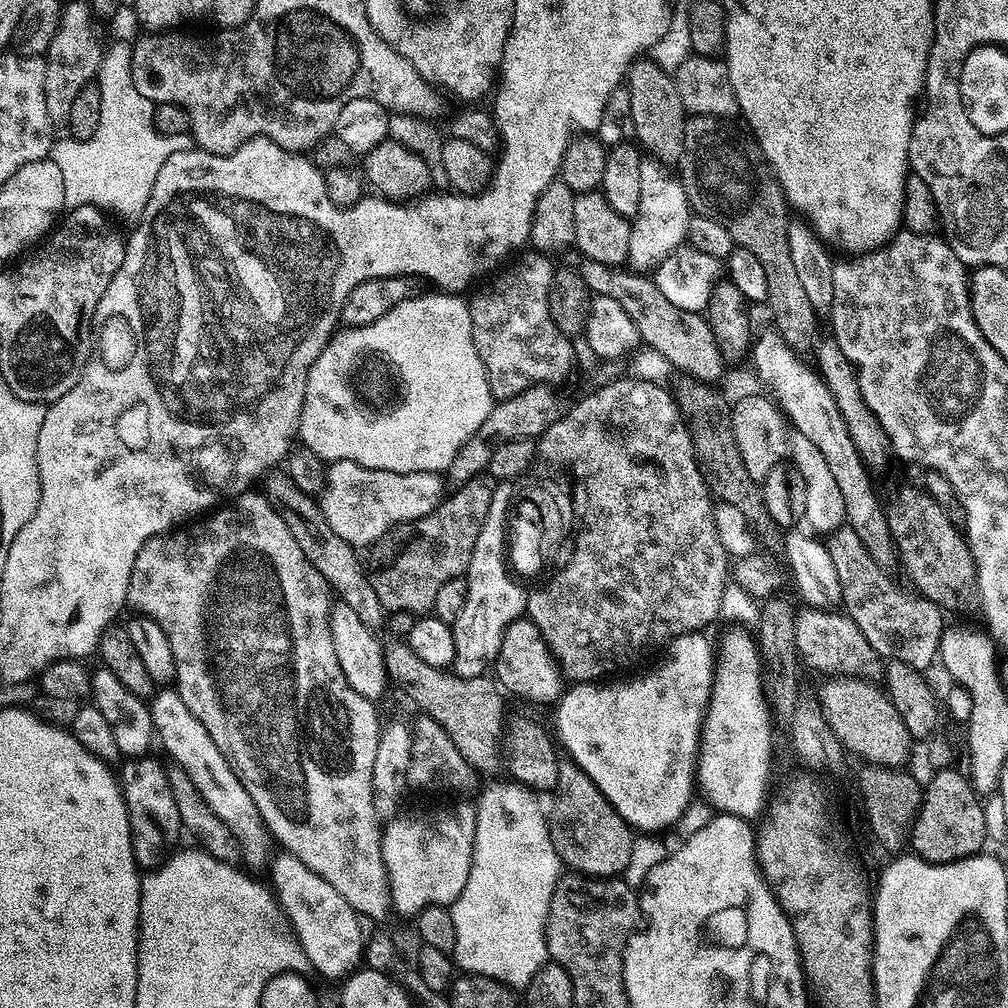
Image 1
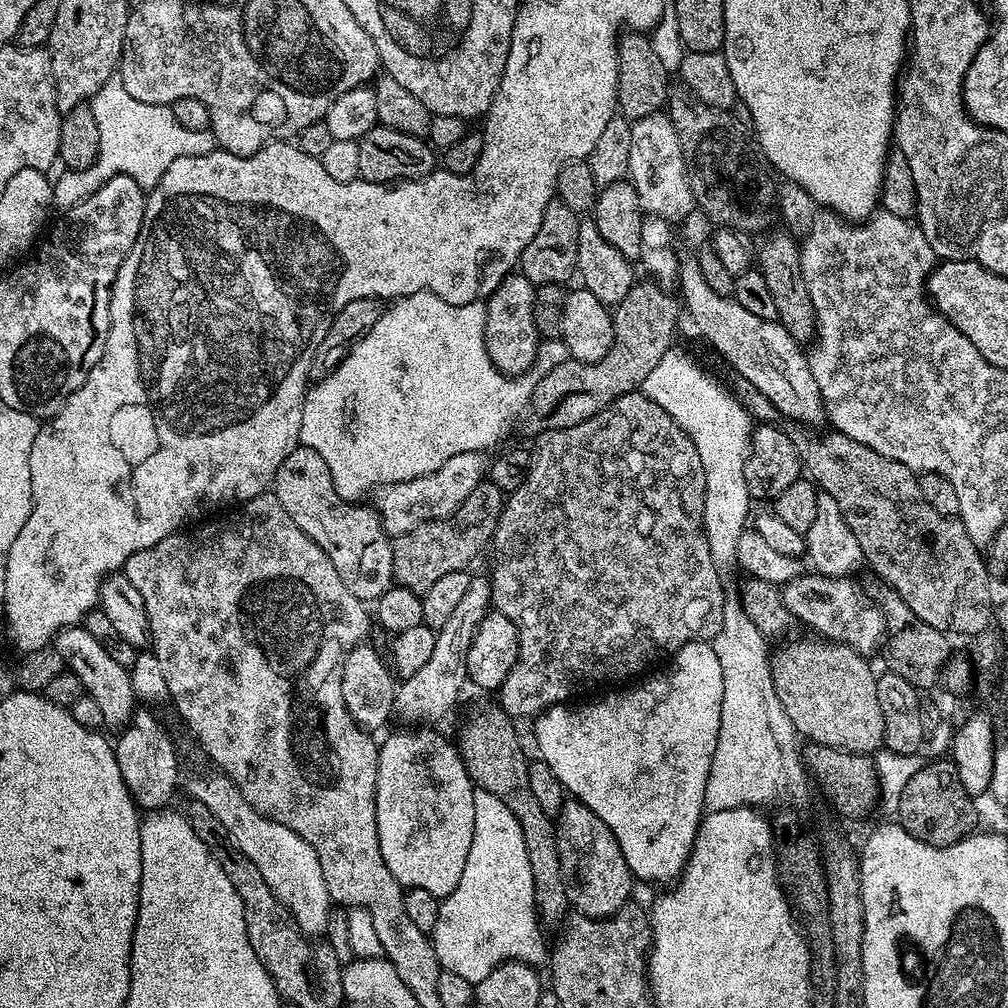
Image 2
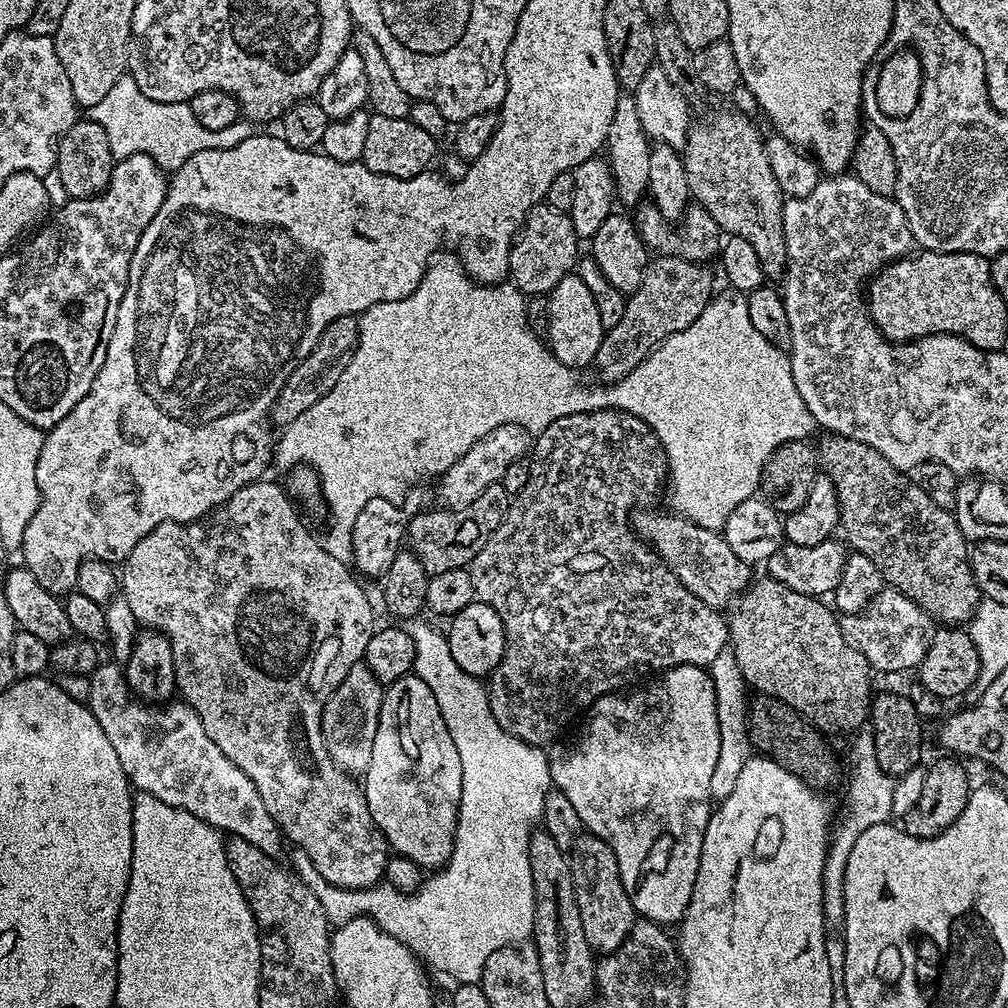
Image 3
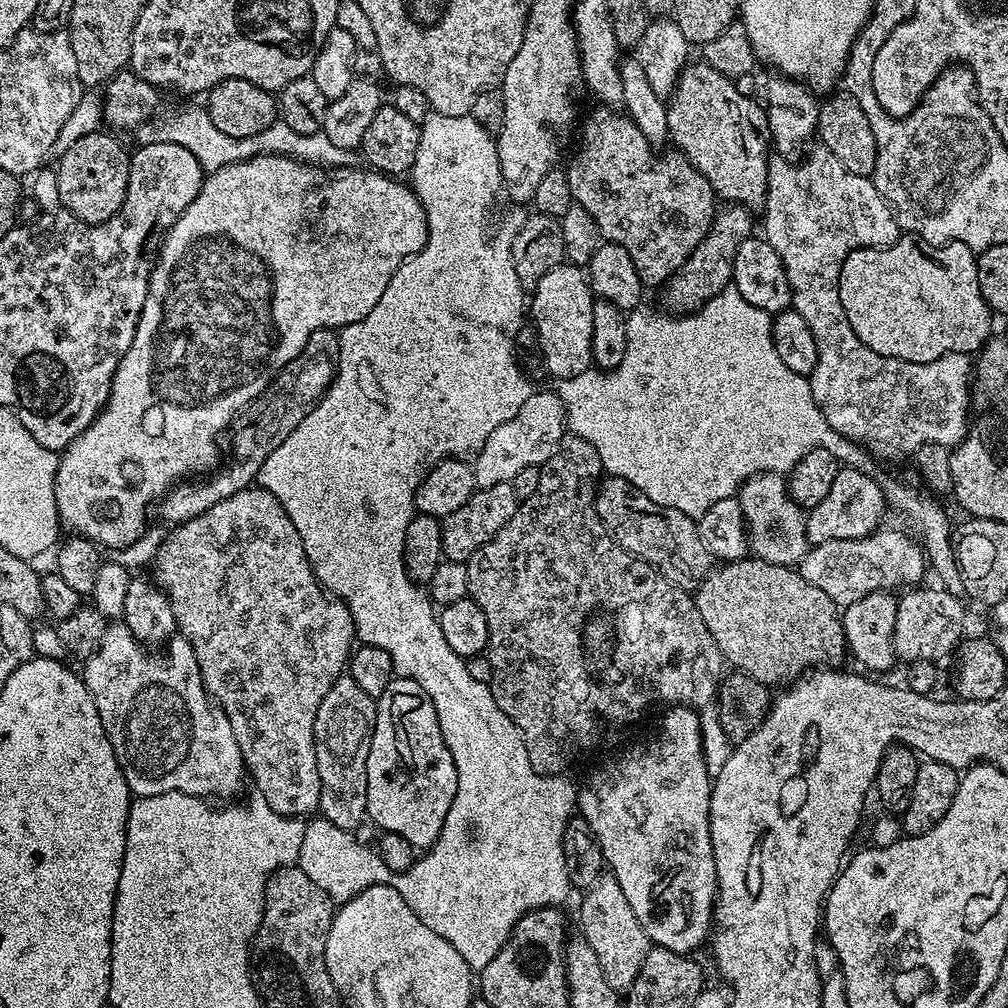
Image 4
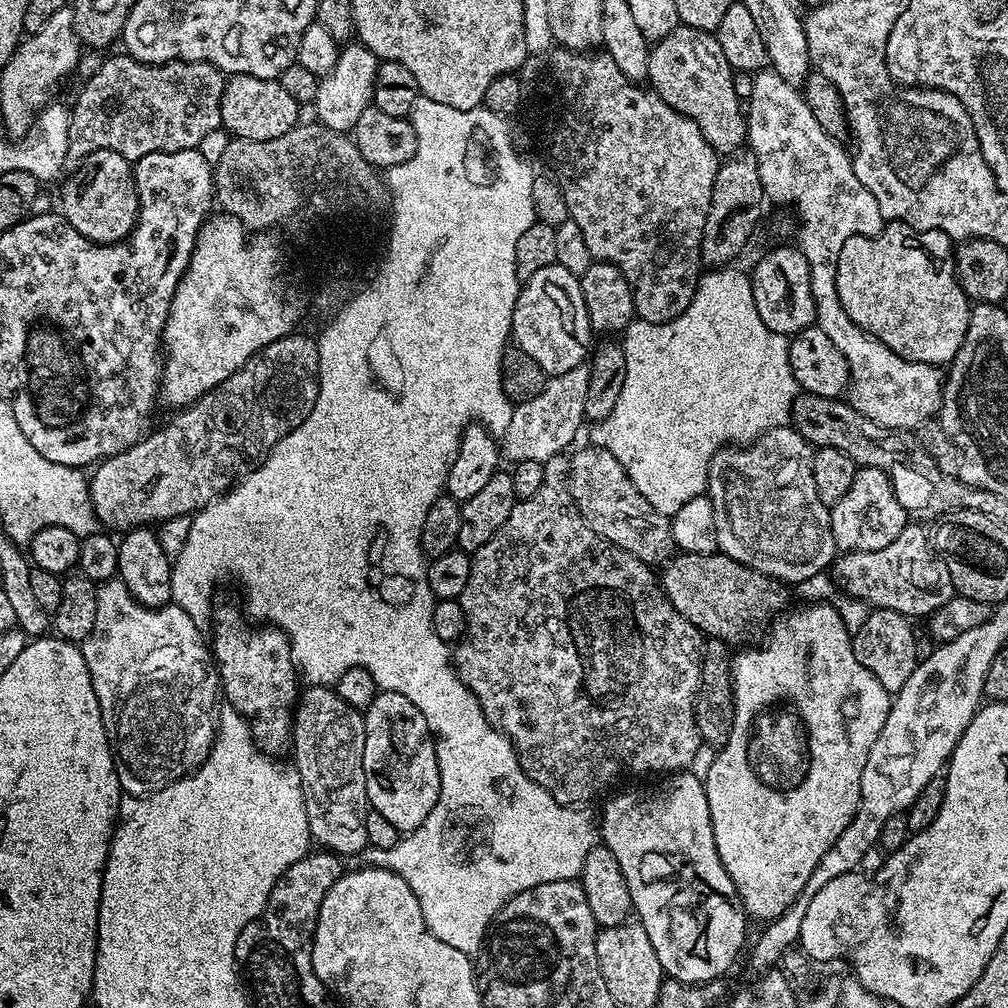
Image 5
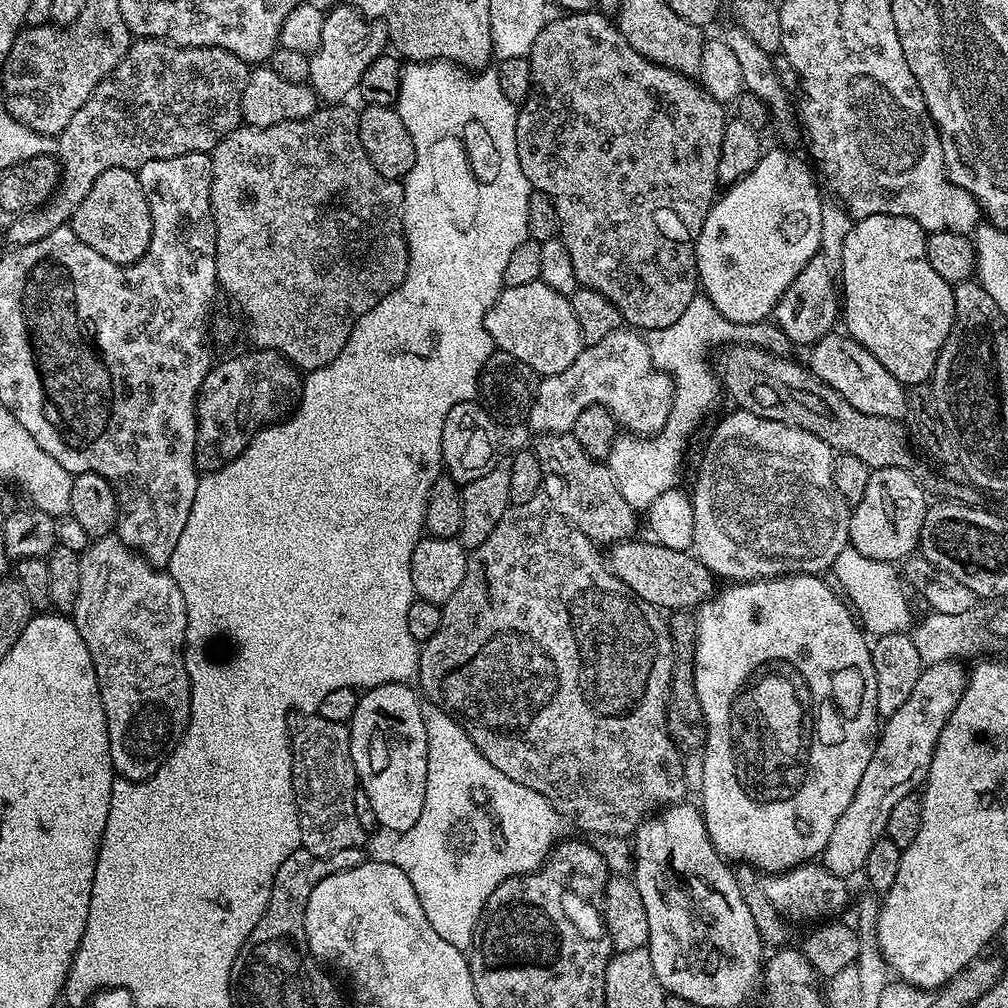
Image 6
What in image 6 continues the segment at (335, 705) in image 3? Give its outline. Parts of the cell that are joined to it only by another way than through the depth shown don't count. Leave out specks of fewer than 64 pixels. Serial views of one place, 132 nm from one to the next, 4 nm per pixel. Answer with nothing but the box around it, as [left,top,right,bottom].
[291,714,365,856]

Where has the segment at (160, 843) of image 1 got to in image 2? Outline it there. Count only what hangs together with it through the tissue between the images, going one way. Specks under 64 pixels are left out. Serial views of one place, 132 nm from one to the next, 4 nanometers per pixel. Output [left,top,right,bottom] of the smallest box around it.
[114,706,180,810]

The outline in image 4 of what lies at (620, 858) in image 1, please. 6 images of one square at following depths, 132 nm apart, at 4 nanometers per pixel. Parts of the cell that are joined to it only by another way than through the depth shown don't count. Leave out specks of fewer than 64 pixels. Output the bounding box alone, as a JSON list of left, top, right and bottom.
[579,875,648,990]

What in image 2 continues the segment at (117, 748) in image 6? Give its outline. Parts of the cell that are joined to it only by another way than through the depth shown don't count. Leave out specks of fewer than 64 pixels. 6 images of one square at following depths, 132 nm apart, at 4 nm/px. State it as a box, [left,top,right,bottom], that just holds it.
[188,776,334,938]

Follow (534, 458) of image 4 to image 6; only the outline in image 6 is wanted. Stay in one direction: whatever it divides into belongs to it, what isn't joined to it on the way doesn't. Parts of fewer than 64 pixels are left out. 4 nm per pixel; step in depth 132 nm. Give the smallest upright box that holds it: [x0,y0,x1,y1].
[526,330,676,438]

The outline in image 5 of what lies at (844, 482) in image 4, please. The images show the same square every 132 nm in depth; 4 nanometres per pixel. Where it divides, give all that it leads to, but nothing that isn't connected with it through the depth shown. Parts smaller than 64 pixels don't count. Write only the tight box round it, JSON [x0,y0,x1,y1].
[830,467,909,553]

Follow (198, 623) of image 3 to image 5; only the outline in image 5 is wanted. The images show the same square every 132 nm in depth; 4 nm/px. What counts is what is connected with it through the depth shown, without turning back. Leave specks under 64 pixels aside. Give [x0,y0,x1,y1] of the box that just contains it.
[210,607,298,753]

